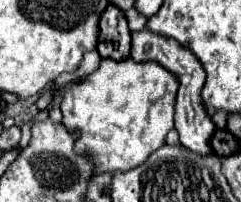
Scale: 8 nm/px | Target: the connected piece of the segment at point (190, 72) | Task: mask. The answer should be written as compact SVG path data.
M149 30L133 32L133 48L131 58L137 62L159 62L165 66L171 74L179 80L179 94L177 94L177 106L175 106L175 128L179 132L179 140L185 148L189 148L195 154L209 156L211 150L211 136L217 130L211 122L209 114L201 106L201 88L205 84L205 70L201 62L197 62L197 56L191 50L185 50L179 42L173 42L171 38L161 38L157 34L149 34Z

